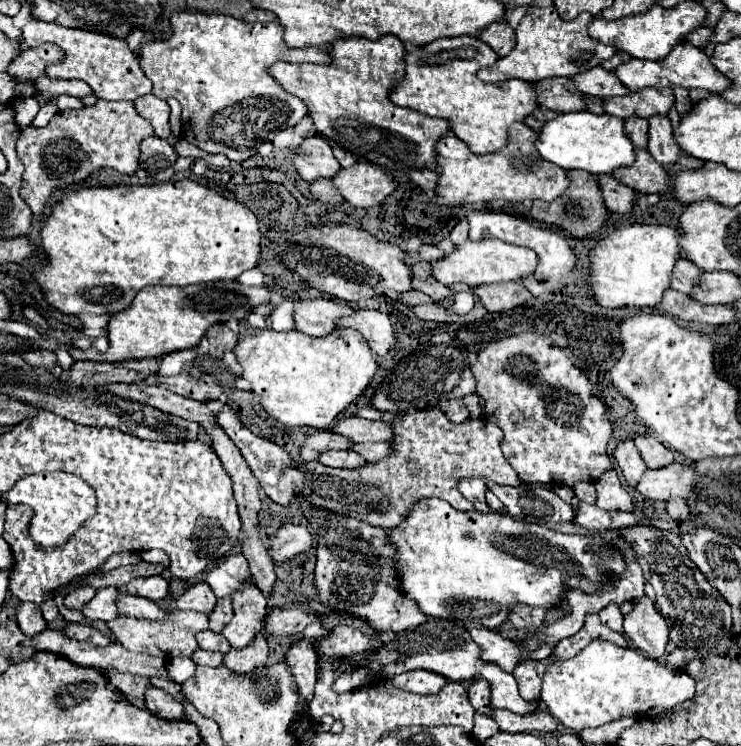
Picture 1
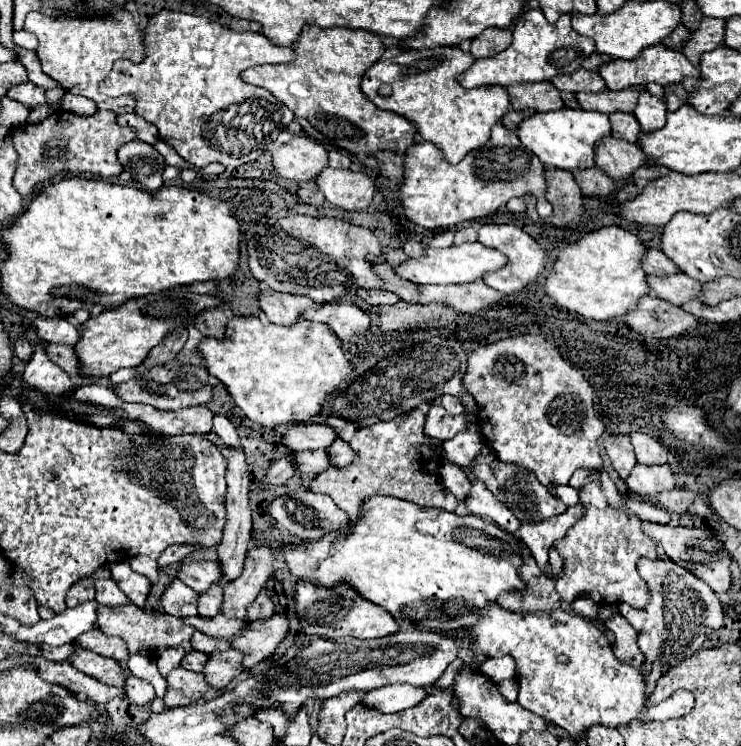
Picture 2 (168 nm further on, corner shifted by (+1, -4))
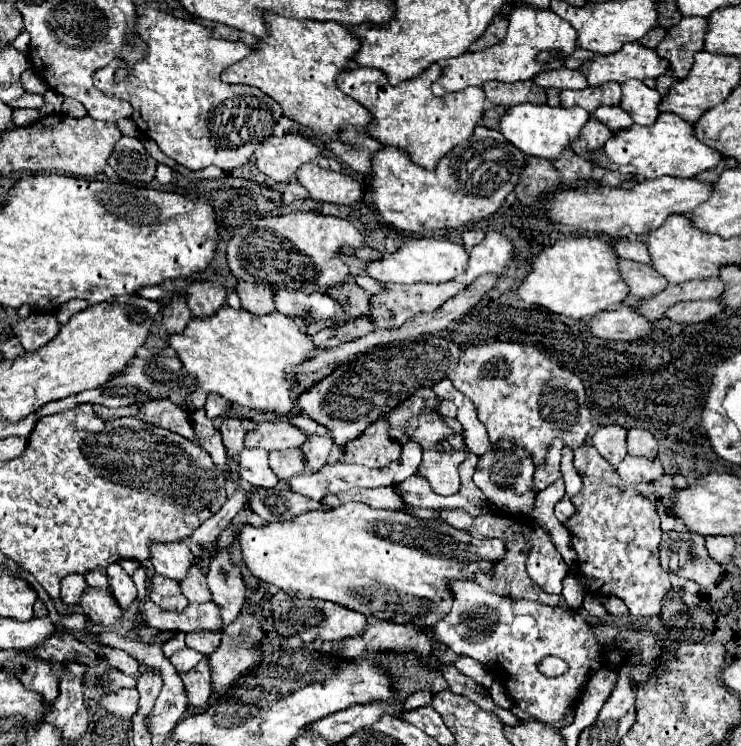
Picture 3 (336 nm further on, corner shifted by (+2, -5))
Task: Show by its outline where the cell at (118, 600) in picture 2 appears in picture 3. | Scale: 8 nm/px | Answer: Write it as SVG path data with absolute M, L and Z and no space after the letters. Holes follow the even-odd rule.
M94 568L92 572L88 572L88 576L84 576L86 582L90 586L96 588L108 588L108 576L106 576L106 568Z

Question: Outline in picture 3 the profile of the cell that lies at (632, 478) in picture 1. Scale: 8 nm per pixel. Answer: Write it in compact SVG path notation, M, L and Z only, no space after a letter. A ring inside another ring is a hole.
M618 424L602 426L592 434L592 444L602 458L618 466L626 456L626 428Z

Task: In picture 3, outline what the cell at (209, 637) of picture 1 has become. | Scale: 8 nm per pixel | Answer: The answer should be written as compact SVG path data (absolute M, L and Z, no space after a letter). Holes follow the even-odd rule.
M188 632L186 646L202 654L212 654L220 646L220 632Z

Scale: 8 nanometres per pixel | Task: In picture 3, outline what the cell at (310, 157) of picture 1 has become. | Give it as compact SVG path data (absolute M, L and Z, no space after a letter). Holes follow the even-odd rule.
M300 134L270 136L256 146L256 168L274 182L290 182L296 170L320 154L318 146Z

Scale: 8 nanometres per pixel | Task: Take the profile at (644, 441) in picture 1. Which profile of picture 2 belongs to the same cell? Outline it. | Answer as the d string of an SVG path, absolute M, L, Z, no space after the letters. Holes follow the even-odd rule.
M631 433L631 443L635 447L637 463L643 465L665 465L667 449L647 433Z

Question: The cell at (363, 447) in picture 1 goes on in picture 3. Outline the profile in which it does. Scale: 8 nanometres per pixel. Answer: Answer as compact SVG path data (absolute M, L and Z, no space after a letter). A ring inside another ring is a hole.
M308 434L308 440L300 446L300 450L304 452L306 466L316 472L326 464L328 454L332 450L332 440L320 434Z

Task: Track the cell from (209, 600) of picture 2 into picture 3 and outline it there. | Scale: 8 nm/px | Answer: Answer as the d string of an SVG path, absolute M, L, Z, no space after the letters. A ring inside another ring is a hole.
M196 564L188 570L188 576L184 580L180 580L180 588L190 602L202 604L202 602L212 600L212 594L210 594L208 584L206 584L206 576L200 572L200 568Z

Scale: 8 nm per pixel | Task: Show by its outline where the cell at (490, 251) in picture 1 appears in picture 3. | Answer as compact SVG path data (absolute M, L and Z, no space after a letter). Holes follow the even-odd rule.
M414 238L404 242L396 252L384 254L380 260L368 262L366 272L374 280L388 284L388 282L398 282L398 284L414 284L414 282L448 282L460 276L466 268L468 262L468 252L454 242L444 239Z

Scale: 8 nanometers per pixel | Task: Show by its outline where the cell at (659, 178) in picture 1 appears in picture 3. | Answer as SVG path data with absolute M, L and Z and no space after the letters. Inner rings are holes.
M592 116L592 120L588 120L588 124L584 124L584 128L580 130L576 144L572 144L572 150L586 158L590 150L602 148L610 136L612 136L610 128L606 128L604 124L600 124L600 120L596 120L596 116Z

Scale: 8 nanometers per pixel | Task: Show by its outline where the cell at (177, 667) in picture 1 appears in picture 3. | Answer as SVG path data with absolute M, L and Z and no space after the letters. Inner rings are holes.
M176 634L176 636L172 636L164 646L162 646L162 650L164 650L164 654L166 656L172 656L176 650L182 650L186 644L184 644L184 634Z

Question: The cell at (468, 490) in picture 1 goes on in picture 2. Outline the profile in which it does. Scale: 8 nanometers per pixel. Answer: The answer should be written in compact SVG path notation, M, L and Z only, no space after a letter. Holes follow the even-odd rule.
M443 459L441 467L439 467L439 475L441 475L445 487L463 503L465 495L469 495L469 487L471 487L467 475L459 467L451 465L447 459Z

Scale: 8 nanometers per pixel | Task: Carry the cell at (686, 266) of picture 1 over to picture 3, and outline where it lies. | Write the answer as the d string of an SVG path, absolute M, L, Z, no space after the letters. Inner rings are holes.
M620 238L620 240L614 244L614 252L616 252L620 258L636 260L636 262L642 262L642 264L648 264L648 262L650 262L650 258L648 258L648 248L646 248L646 244L642 244L640 240Z

